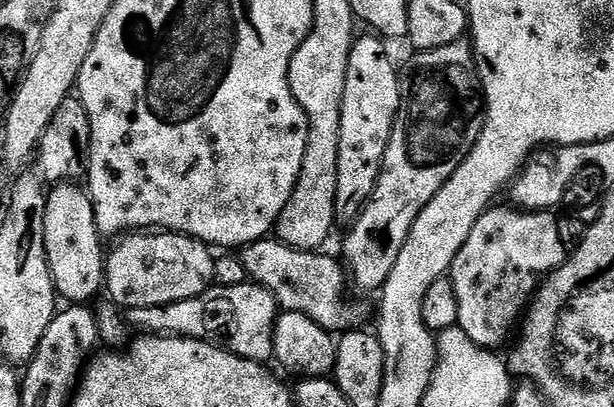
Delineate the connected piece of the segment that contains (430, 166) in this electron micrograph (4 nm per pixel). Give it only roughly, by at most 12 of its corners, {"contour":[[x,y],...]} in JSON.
{"contour":[[464,39],[417,52],[377,185],[346,231],[384,288],[485,125]]}

